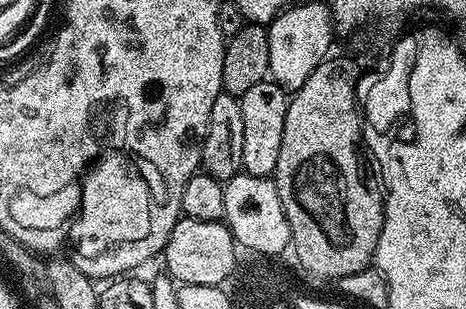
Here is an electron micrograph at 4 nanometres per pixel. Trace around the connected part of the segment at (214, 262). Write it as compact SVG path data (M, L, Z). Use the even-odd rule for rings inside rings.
M182 217L174 225L165 243L162 260L164 259L168 266L165 267L167 274L171 275L177 284L193 283L219 287L225 282L223 279L236 267L236 251L238 252L238 244L227 223Z

